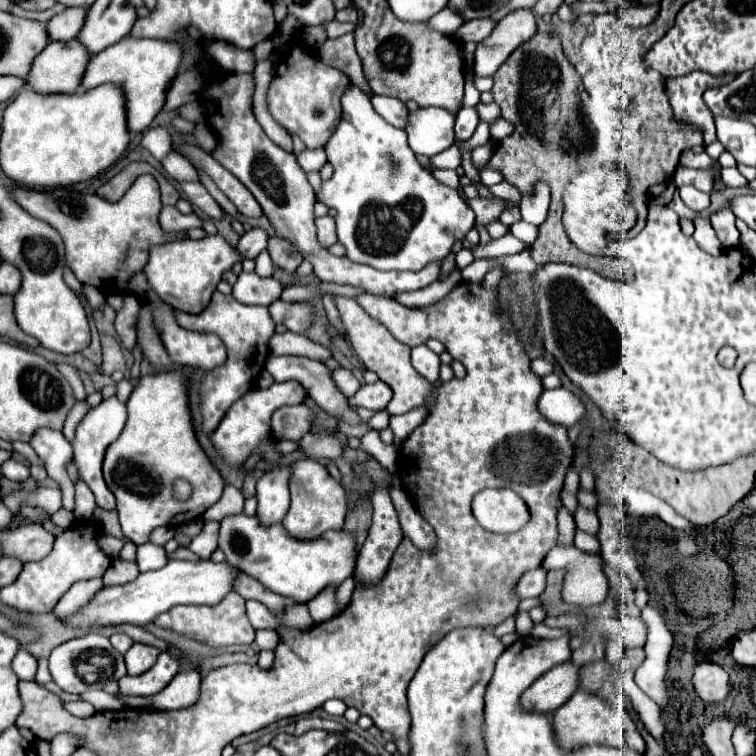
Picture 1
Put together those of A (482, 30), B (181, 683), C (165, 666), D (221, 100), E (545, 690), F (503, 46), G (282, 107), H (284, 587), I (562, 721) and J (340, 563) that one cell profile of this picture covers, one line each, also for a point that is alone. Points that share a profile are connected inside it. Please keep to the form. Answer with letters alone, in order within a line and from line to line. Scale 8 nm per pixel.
A
B
C
D
E
F
G
H J
I

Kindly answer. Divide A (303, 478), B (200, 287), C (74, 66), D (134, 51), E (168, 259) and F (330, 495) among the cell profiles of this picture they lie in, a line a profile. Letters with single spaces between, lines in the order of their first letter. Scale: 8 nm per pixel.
A F
B E
C
D

